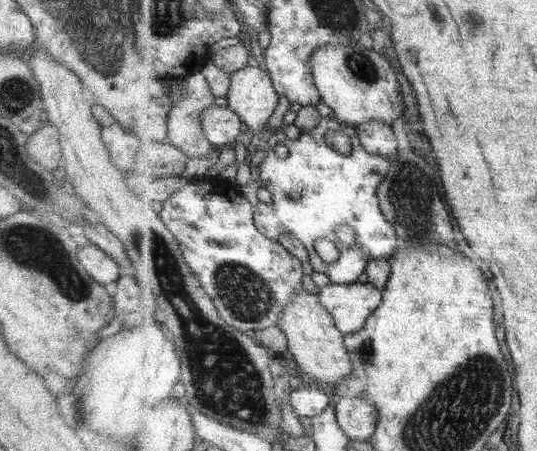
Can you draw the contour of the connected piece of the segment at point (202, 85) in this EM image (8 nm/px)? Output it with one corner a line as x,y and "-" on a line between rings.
200,70
191,72
184,78
188,87
188,96
171,104
171,110
168,117
168,139
167,142
181,149
189,158
203,157
215,152
218,149
207,140
204,129
202,128
201,114
205,108
211,107
215,103
215,94
206,80
206,75

